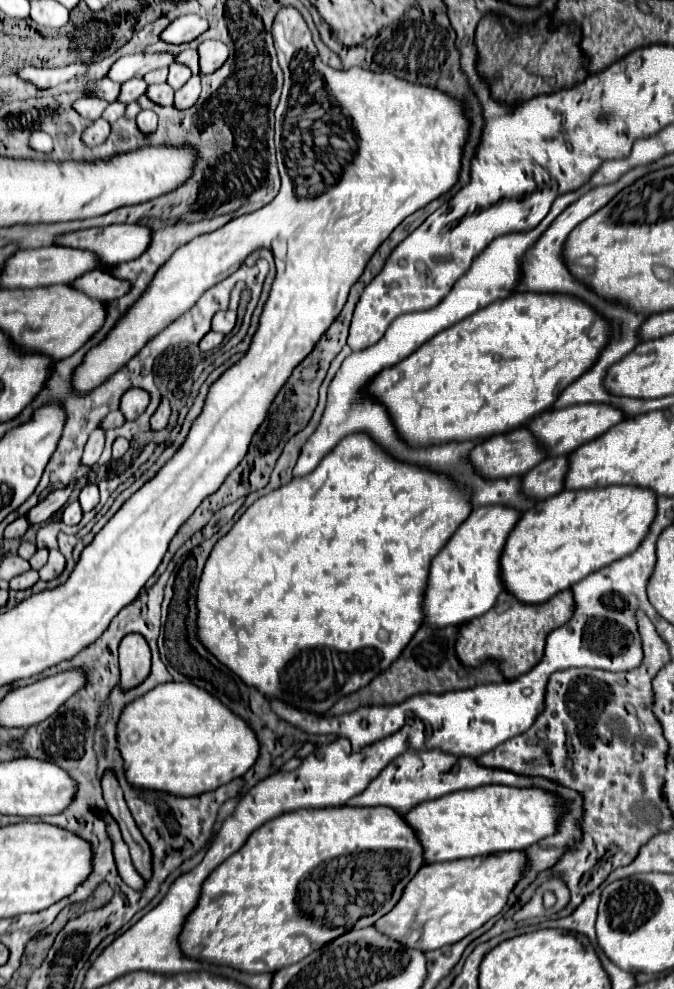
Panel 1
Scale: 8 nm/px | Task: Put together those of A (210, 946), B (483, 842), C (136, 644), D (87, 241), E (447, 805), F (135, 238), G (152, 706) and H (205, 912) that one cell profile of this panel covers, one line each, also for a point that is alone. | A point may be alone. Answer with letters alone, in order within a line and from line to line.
A H
B E
C
D F
G

